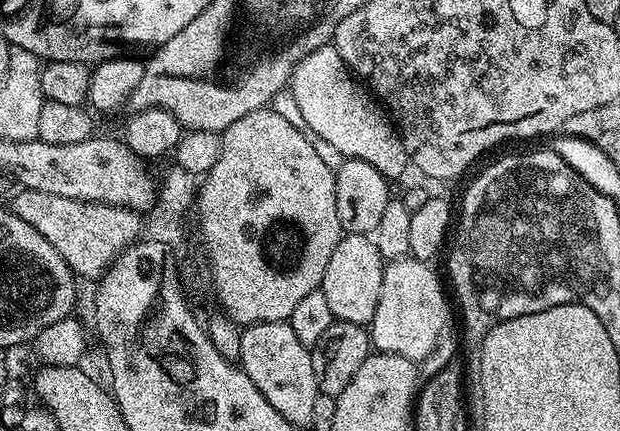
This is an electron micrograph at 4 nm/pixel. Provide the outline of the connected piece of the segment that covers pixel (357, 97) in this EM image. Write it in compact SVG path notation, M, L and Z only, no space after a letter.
M328 44L317 48L313 52L309 52L309 56L301 59L291 74L289 89L294 99L297 100L298 107L301 108L301 114L304 117L303 126L314 137L329 140L329 143L333 144L333 148L337 148L343 154L344 159L365 160L365 164L373 164L373 168L377 168L377 172L381 172L381 176L388 180L399 178L406 170L409 170L405 144L403 139L399 137L398 129L385 113L384 107L378 101L373 100L372 95L347 69L347 65L343 63L341 56L335 51L334 45Z

